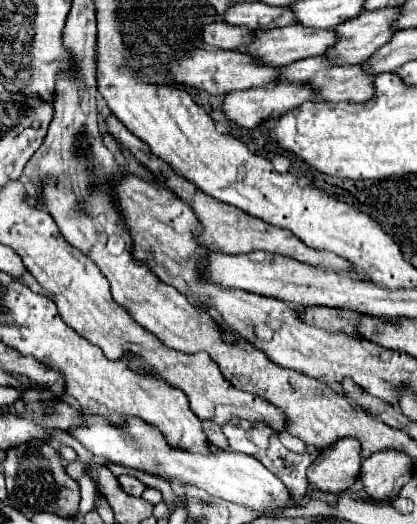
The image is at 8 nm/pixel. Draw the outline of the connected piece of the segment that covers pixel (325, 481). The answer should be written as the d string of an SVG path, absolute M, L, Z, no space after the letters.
M339 440L307 468L307 482L321 492L345 492L357 480L361 462L359 444L355 444L355 440Z

